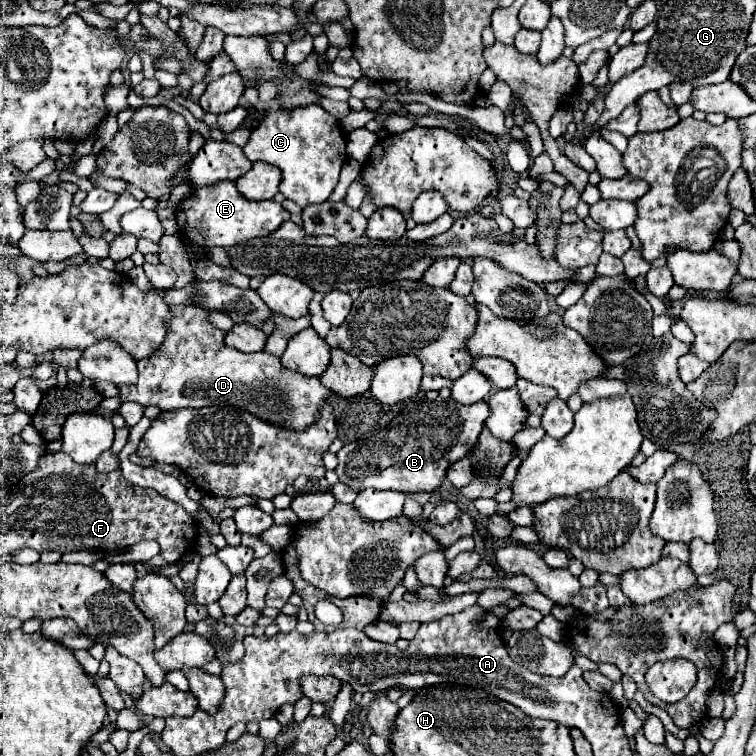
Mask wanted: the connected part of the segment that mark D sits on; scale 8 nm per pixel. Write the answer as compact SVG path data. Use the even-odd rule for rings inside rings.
M172 306L172 322L170 332L158 350L156 356L150 356L148 360L138 360L138 382L132 386L120 386L120 398L122 402L138 402L142 406L158 406L160 410L178 410L178 408L204 408L204 406L234 406L248 410L250 414L268 420L272 424L288 426L294 430L304 430L304 426L310 426L316 420L316 410L320 404L332 394L328 388L320 384L318 378L308 378L304 374L286 370L280 364L278 356L272 356L268 352L254 352L244 354L234 348L228 348L224 344L224 332L218 330L208 322L206 312L200 306Z

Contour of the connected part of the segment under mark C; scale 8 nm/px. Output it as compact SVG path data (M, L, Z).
M318 104L296 110L278 108L266 112L242 150L250 162L264 160L278 166L282 172L280 192L302 208L312 202L328 200L338 184L342 164L346 162L346 138L342 126Z

